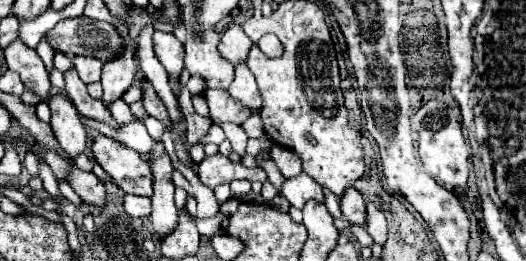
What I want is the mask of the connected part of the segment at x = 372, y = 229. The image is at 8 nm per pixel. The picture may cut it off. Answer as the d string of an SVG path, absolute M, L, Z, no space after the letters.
M367 203L367 231L369 235L373 237L375 243L383 245L387 241L387 221L385 221L385 215L373 205L373 203Z

